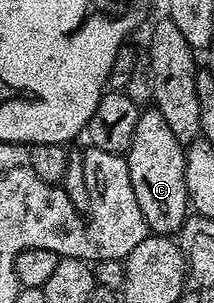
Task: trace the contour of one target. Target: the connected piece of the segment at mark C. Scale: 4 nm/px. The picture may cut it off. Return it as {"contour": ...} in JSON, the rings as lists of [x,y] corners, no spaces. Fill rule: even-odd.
{"contour":[[[154,106],[140,111],[133,146],[125,153],[125,159],[129,166],[129,182],[133,182],[133,194],[137,194],[137,206],[141,206],[141,214],[152,233],[171,236],[182,229],[188,218],[186,157],[185,144],[169,130],[164,115]]]}

